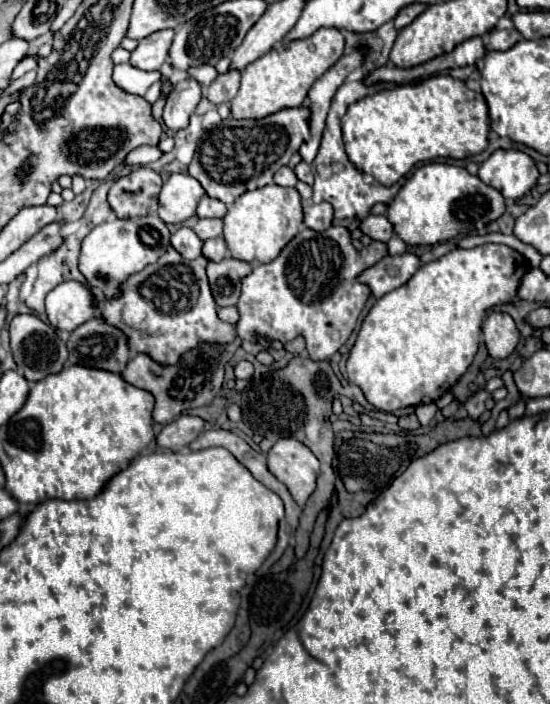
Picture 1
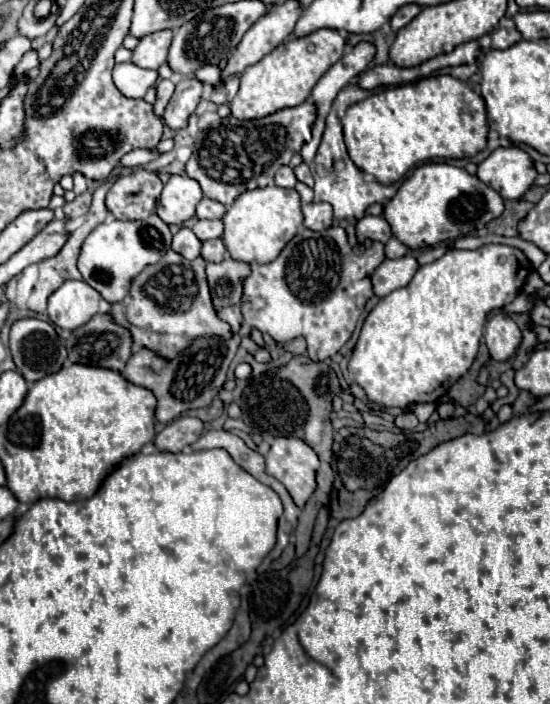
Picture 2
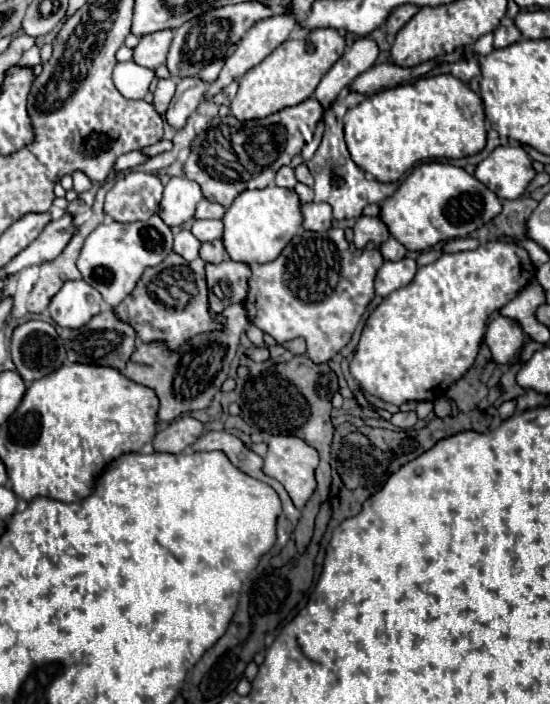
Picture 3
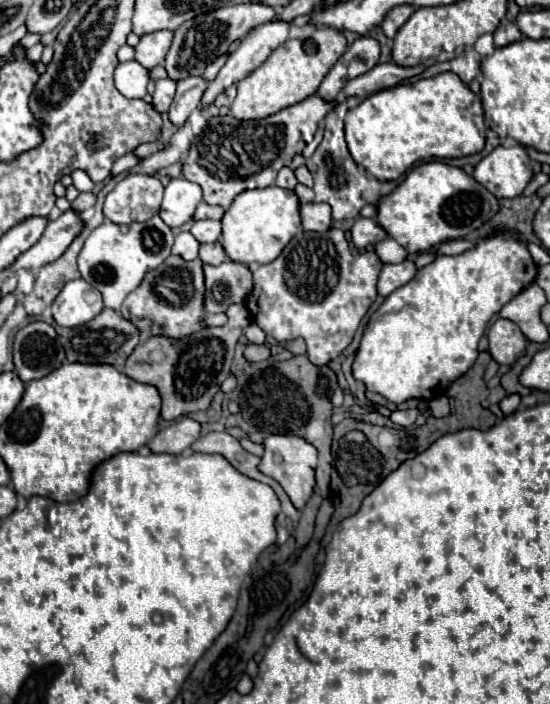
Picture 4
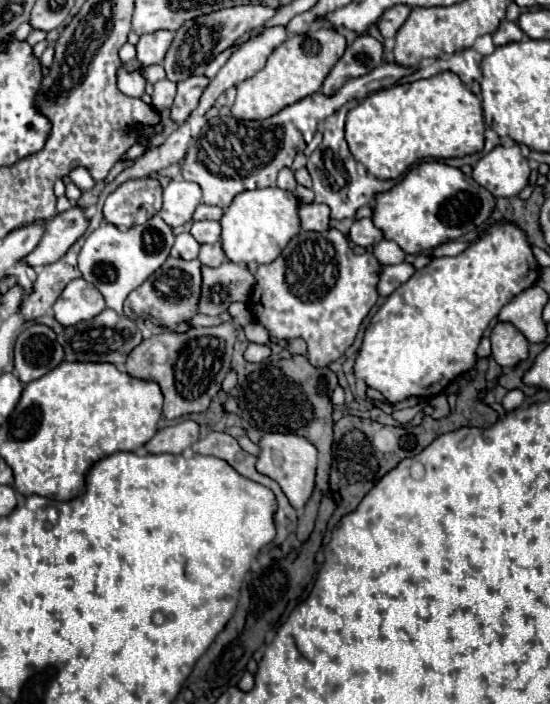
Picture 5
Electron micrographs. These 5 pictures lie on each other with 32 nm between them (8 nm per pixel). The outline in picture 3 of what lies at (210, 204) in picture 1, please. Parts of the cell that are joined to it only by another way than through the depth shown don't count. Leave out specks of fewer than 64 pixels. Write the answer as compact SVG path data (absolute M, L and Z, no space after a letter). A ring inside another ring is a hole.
M202 200L196 208L196 218L222 218L226 212L224 206L220 204L212 204L208 200Z

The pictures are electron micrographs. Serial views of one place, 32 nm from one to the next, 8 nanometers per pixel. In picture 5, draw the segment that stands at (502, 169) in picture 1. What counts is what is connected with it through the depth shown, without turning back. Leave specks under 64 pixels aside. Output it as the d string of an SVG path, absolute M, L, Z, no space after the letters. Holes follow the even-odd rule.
M496 146L472 170L472 178L492 196L516 196L528 184L530 166L520 146Z

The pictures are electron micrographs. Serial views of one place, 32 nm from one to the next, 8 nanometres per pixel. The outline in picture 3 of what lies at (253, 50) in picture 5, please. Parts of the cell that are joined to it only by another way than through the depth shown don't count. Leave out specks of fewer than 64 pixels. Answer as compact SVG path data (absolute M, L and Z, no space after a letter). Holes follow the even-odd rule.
M276 14L268 20L262 20L260 24L254 24L238 42L236 50L226 58L218 80L208 86L206 100L212 100L212 96L222 92L222 88L226 88L230 82L240 80L250 68L258 66L272 50L286 42L294 24L296 16L292 14Z

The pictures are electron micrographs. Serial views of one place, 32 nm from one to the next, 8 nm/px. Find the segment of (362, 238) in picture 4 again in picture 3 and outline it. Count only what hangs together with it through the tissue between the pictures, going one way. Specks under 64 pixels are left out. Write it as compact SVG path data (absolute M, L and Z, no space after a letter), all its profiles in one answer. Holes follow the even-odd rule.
M360 216L354 224L354 246L356 248L364 248L368 242L380 244L384 240L390 238L388 228L380 222L380 218L368 218L368 216Z

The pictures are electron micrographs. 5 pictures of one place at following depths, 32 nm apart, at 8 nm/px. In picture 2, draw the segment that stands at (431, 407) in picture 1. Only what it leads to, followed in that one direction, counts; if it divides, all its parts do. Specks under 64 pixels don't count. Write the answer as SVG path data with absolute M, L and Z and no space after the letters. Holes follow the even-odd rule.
M428 402L428 404L416 404L414 414L418 416L420 422L428 422L430 416L434 414L434 410L436 410L436 404L434 404L434 402Z

